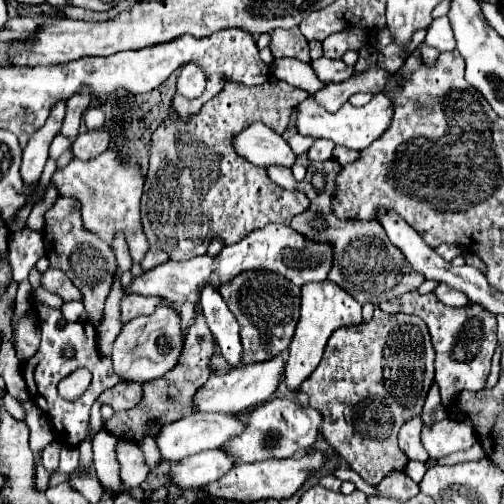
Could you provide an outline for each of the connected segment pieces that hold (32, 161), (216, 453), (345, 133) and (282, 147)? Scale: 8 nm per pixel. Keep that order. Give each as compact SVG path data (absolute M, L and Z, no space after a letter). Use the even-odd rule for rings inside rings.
M58 102L52 112L50 118L46 120L46 124L42 126L42 130L38 130L38 134L34 134L26 148L24 148L24 160L22 160L22 168L20 174L24 178L24 182L36 182L44 170L44 164L48 160L48 148L50 142L54 140L54 136L60 132L62 128L62 120L64 120L64 112L66 112L66 102Z
M216 448L180 460L178 464L170 466L170 472L166 476L174 486L186 490L186 488L198 488L214 482L216 478L226 474L232 466L234 460L226 456L224 450Z
M384 92L374 94L374 98L366 106L360 106L360 108L346 102L336 112L328 112L326 108L316 104L314 96L308 96L296 108L298 134L312 136L312 138L328 138L334 144L344 146L344 148L352 148L352 150L364 150L366 146L370 146L376 138L380 138L384 134L384 130L390 126L390 120L392 120L392 102Z
M254 122L250 128L234 136L232 146L238 156L254 166L292 166L296 160L288 142L262 122Z

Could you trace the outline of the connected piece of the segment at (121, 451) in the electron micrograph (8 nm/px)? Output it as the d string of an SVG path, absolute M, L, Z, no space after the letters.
M118 440L116 460L120 464L121 491L139 487L146 479L146 460L142 458L142 450L138 448L138 444Z

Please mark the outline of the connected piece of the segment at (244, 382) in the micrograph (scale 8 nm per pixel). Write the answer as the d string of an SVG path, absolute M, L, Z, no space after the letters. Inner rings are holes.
M274 356L264 362L244 364L228 374L212 374L208 382L198 390L194 402L198 412L224 412L224 414L242 414L248 408L254 408L258 404L264 404L272 398L276 392L280 380L284 374L284 356Z

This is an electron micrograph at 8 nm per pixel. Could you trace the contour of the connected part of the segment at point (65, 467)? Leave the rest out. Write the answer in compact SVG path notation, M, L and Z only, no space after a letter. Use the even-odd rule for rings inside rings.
M64 448L62 454L60 454L58 470L54 470L54 472L68 476L76 470L76 466L78 466L78 448Z

